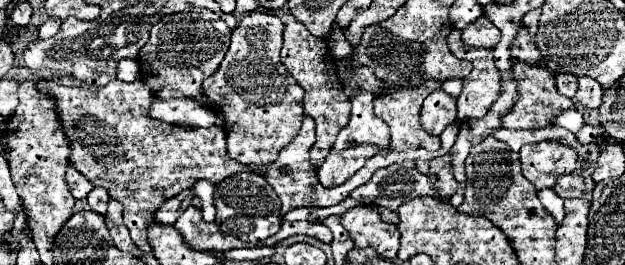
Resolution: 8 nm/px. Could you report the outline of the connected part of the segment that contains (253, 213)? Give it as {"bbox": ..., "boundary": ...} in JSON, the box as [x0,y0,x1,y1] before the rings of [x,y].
{"bbox":[216,172,280,244],"boundary":[[[240,172],[216,184],[216,224],[224,234],[232,234],[242,242],[256,244],[280,230],[280,200],[264,176],[256,172]]]}

